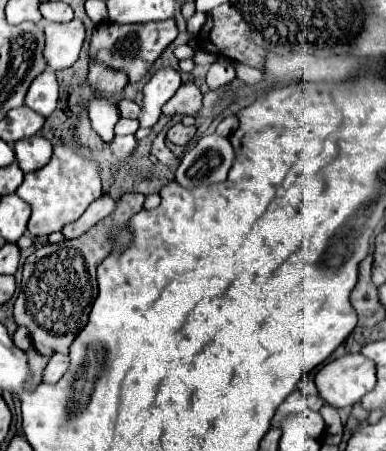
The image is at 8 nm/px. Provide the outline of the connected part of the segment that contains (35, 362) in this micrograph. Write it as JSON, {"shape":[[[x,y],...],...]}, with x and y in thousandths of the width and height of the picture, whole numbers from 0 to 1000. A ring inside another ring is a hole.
{"shape":[[[85,769],[80,774],[70,774],[65,778],[65,787],[70,787],[70,796],[75,796],[75,823],[80,823],[80,840],[75,840],[75,858],[85,863],[85,858],[96,858],[101,849],[106,849],[106,827],[111,827],[111,818],[117,818],[117,809],[122,809],[122,792],[111,792],[106,783],[96,783]]]}

